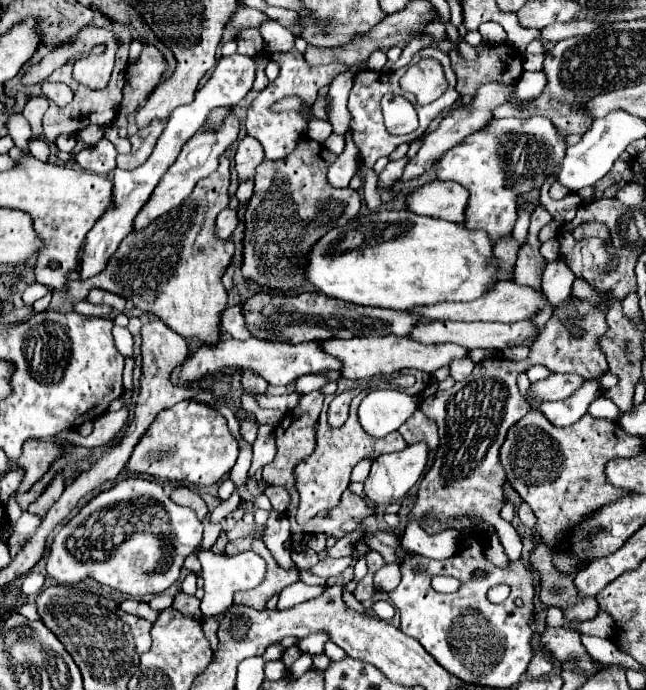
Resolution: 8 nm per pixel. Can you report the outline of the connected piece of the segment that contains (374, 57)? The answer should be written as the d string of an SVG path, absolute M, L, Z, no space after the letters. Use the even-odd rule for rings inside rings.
M375 51L375 53L371 53L371 57L367 59L367 69L371 69L371 71L381 71L381 69L385 67L385 63L387 63L385 53L383 53L383 51Z

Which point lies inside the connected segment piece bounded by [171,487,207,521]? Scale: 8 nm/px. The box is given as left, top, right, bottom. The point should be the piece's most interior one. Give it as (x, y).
(181, 495)

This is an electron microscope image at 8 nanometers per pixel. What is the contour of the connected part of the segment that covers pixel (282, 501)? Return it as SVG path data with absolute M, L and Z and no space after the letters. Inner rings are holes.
M269 487L269 489L265 491L265 495L269 497L273 509L279 511L279 513L283 513L285 507L289 505L289 493L287 493L283 487Z

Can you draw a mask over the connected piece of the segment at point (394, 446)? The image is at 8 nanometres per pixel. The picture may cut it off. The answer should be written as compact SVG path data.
M366 391L360 393L352 400L347 423L343 427L339 427L339 429L331 429L329 423L327 423L327 410L331 399L335 395L327 395L325 397L323 413L320 414L317 422L317 449L315 449L315 453L309 459L305 459L303 463L299 463L295 467L297 469L295 471L295 475L297 475L297 491L299 491L299 509L297 509L295 519L297 519L299 525L303 525L305 521L313 519L315 515L327 515L331 509L337 507L337 503L341 499L341 493L351 483L349 481L351 469L363 457L379 457L383 453L393 453L393 451L401 451L401 449L407 447L405 439L398 431L390 433L383 439L375 439L361 429L358 421L358 407L366 393Z

